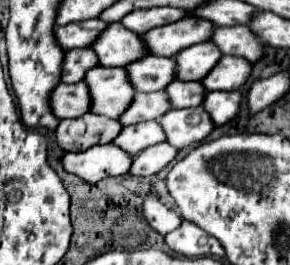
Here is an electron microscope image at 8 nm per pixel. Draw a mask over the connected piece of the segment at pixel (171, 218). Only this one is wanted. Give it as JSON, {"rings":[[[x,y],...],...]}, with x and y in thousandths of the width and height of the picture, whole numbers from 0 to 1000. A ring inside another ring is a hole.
{"rings":[[[497,743],[490,804],[497,804],[497,826],[510,834],[510,849],[531,872],[545,872],[552,887],[572,887],[579,872],[593,872],[621,849],[621,811],[607,796],[579,789],[572,774],[559,774],[531,743]]]}

